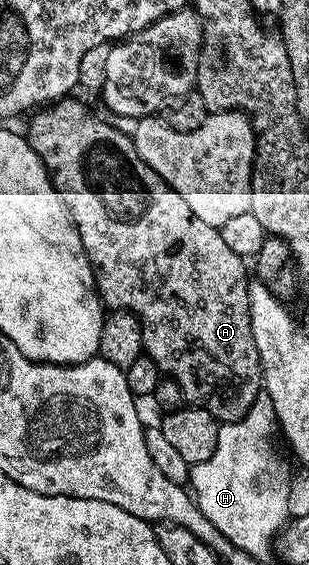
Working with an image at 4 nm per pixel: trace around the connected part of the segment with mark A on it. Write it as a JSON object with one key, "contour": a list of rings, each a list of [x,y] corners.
{"contour":[[[63,99],[47,104],[39,108],[34,118],[30,121],[30,130],[25,130],[24,136],[29,141],[32,151],[40,155],[40,159],[46,168],[46,174],[50,176],[50,182],[58,188],[58,196],[61,204],[66,204],[65,212],[71,222],[78,228],[78,234],[82,240],[84,251],[90,260],[90,266],[94,269],[94,283],[98,286],[98,293],[102,297],[103,306],[107,310],[126,309],[129,313],[135,313],[142,325],[142,347],[145,356],[152,360],[162,369],[167,378],[175,380],[182,388],[185,400],[191,406],[199,409],[207,409],[211,415],[219,421],[239,421],[252,407],[252,403],[263,392],[262,368],[256,351],[256,343],[250,337],[250,282],[246,277],[247,262],[228,243],[224,243],[221,232],[215,226],[204,223],[196,215],[192,215],[192,207],[184,203],[184,199],[172,188],[136,151],[133,136],[129,132],[121,133],[114,125],[105,125],[102,121],[90,117],[90,113],[78,101]]]}

